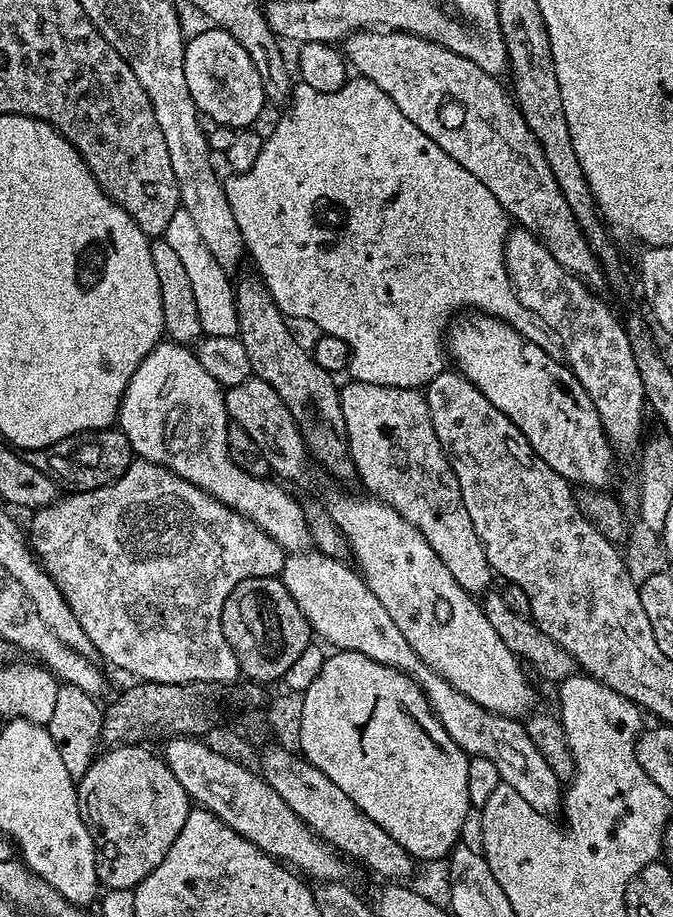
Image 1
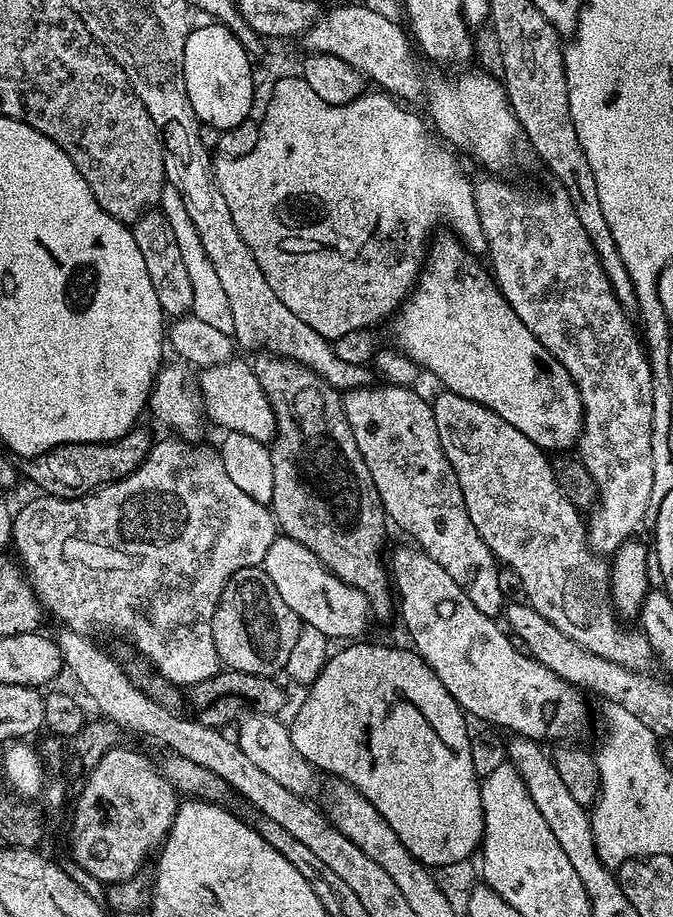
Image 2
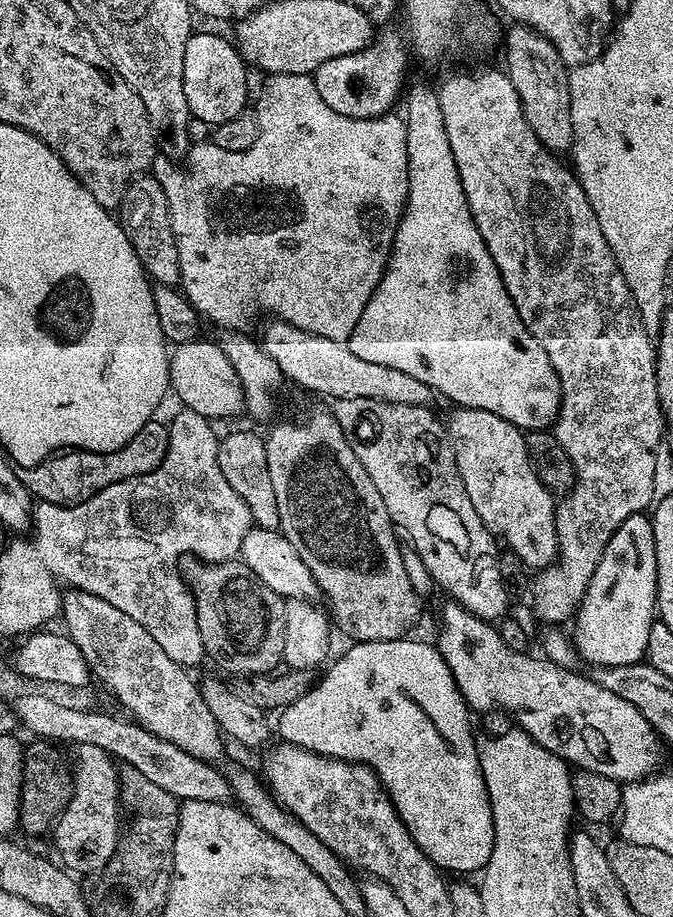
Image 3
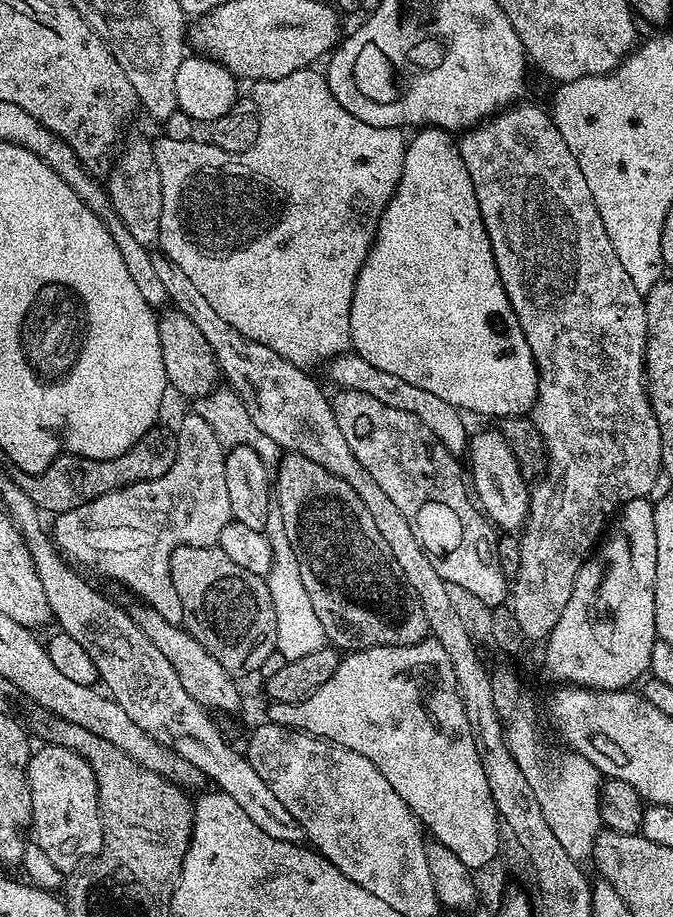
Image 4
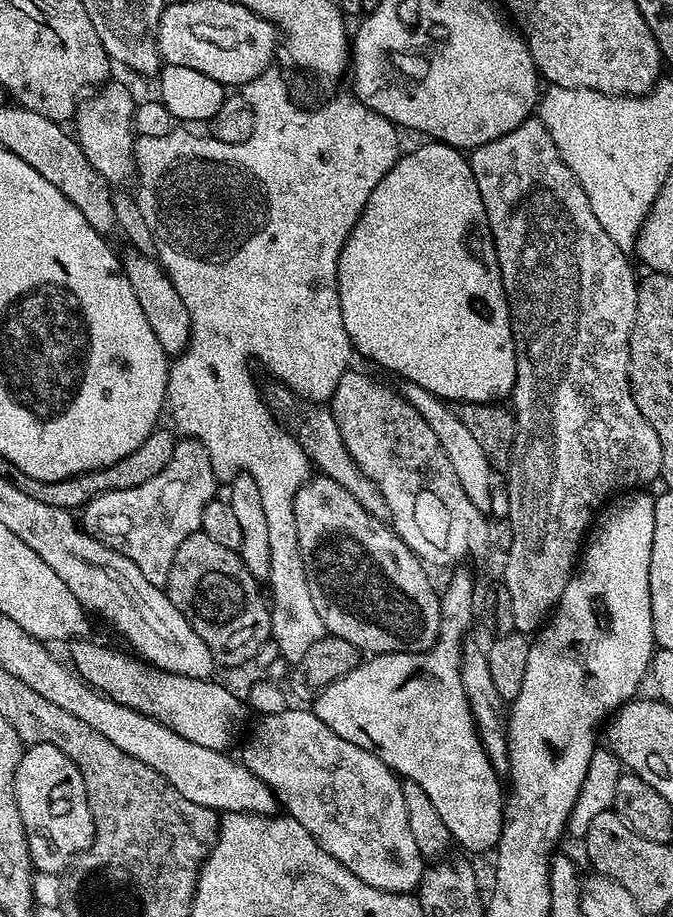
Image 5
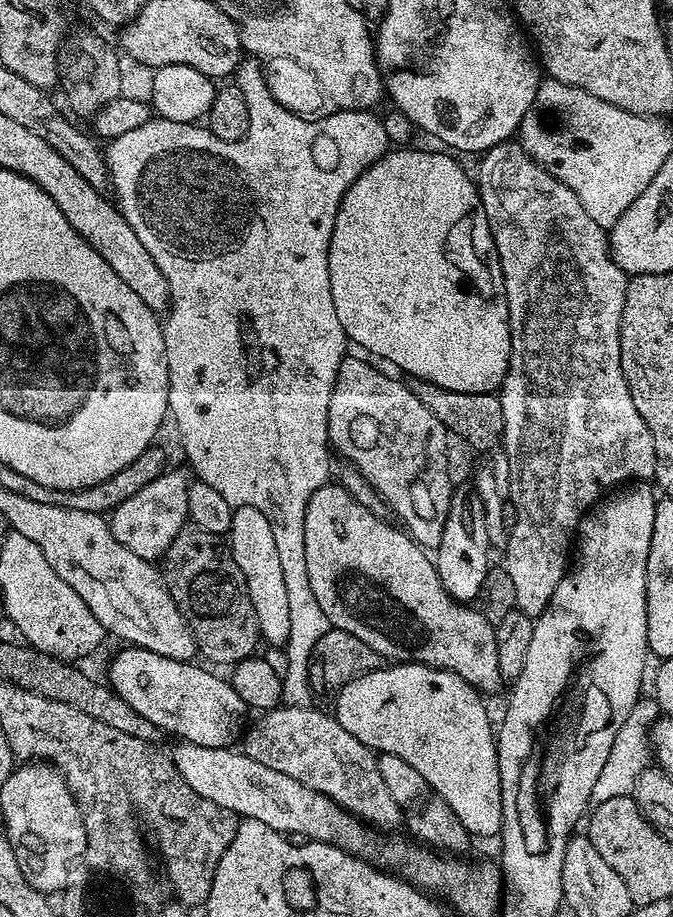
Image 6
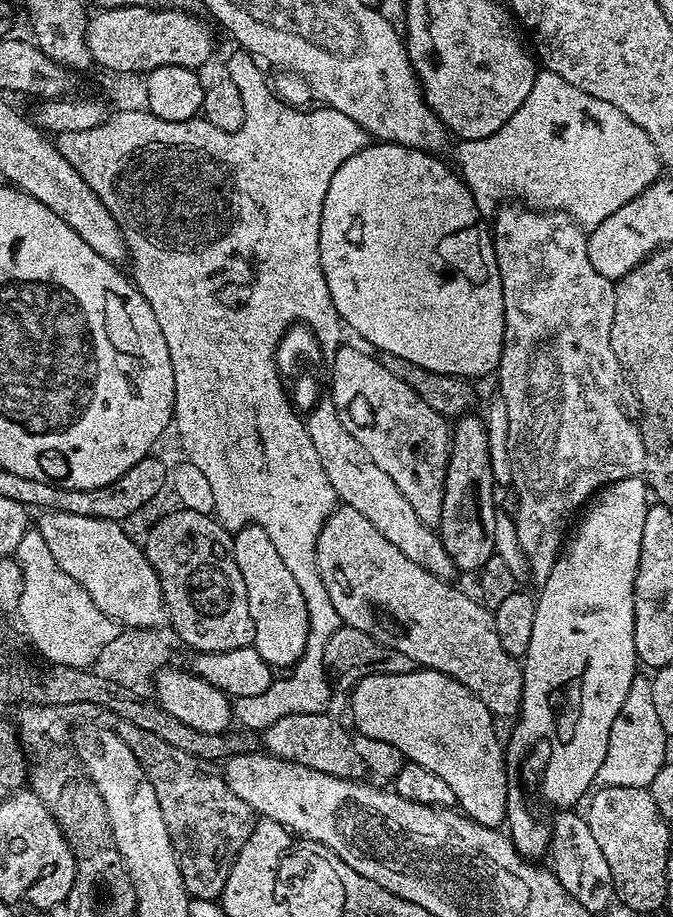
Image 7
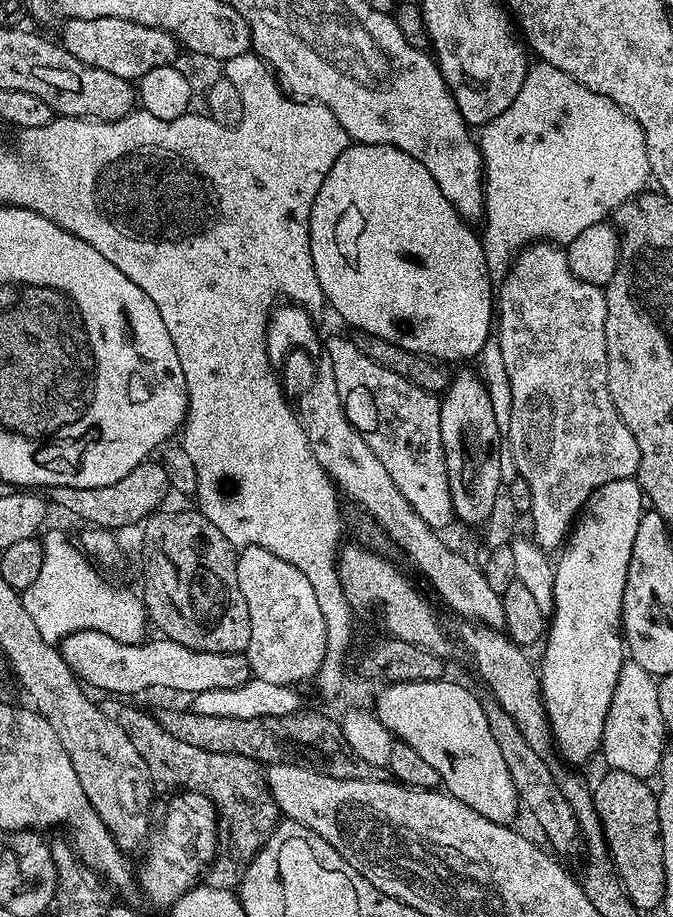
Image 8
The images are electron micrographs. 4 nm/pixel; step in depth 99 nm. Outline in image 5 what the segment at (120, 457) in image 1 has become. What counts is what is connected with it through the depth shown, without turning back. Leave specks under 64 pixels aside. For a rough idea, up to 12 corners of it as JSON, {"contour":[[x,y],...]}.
{"contour":[[163,426],[110,466],[58,482],[13,471],[22,494],[80,510],[102,494],[150,482],[174,458]]}

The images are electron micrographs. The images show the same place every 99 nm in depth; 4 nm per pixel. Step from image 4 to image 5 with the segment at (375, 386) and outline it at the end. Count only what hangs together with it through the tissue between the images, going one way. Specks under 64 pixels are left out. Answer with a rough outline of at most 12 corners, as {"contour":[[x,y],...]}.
{"contour":[[417,384],[398,391],[434,430],[466,498],[491,513],[493,468],[455,407]]}

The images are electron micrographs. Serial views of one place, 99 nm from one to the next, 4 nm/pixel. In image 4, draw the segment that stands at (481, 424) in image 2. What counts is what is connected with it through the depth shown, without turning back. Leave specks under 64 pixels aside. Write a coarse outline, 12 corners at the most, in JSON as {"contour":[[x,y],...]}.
{"contour":[[495,427],[471,433],[466,472],[501,533],[528,516],[530,484]]}

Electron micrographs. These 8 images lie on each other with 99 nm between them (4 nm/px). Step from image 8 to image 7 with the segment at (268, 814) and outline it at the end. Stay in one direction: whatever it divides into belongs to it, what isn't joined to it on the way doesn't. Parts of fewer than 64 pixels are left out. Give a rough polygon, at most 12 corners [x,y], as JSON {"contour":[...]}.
{"contour":[[127,725],[189,897],[219,901],[258,819],[219,771]]}

